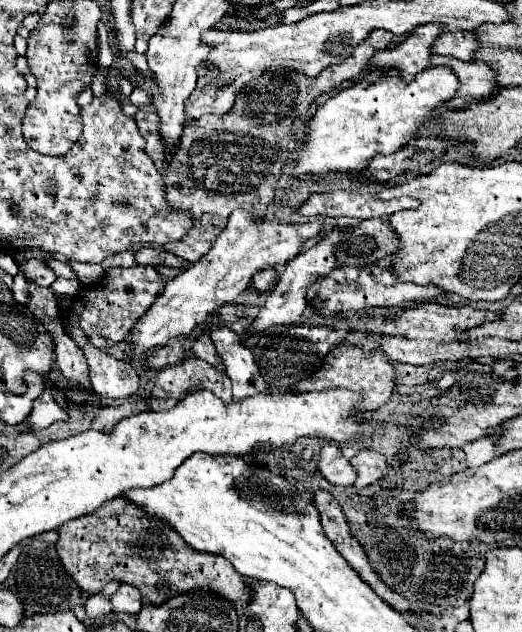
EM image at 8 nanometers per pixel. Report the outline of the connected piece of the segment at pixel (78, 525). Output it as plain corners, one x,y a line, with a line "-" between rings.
125,497
111,499
111,503
105,503
99,511
65,523
59,529
57,555
65,571
87,595
95,595
107,583
119,581
139,589
143,601
151,605
161,605
171,597
195,589
219,593
237,611
251,603
251,589
245,577
239,575
227,559
195,551
169,523
151,517
143,507
129,503

